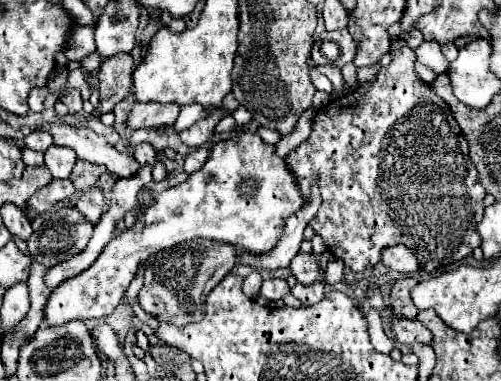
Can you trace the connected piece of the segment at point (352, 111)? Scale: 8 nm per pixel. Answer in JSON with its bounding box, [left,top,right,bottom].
[285,38,485,272]

